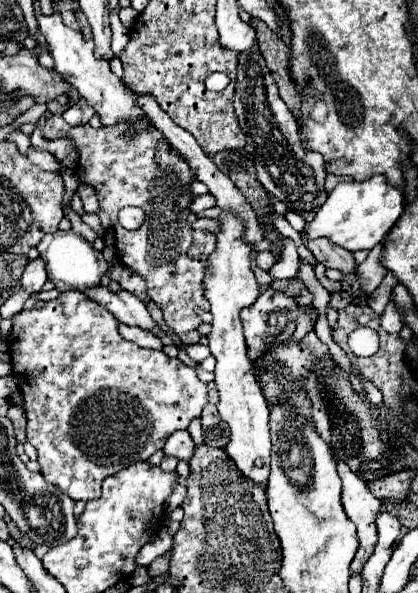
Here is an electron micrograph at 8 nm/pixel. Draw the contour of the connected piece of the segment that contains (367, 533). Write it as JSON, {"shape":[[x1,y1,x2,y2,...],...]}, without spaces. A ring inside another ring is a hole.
{"shape":[[338,460,338,474,342,481,341,500,348,518,358,526,358,538,360,538,360,548,350,564,350,572,358,574,362,572,366,560,372,556,378,532,374,524,374,516,378,514,380,500,372,496,368,490,366,482,358,478,346,464]]}

